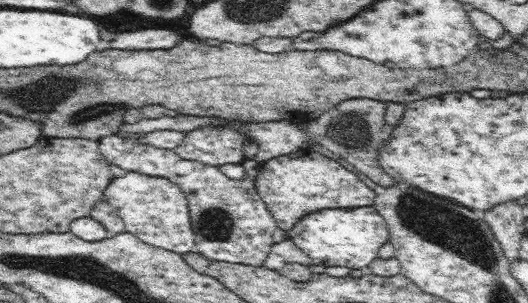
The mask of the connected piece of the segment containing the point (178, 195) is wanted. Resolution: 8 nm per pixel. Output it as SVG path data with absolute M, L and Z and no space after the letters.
M128 171L122 178L114 178L108 184L105 189L104 198L108 204L114 207L116 214L124 221L126 232L137 236L142 242L161 249L177 252L178 254L197 250L186 194L170 180L163 177L146 176L140 172Z

